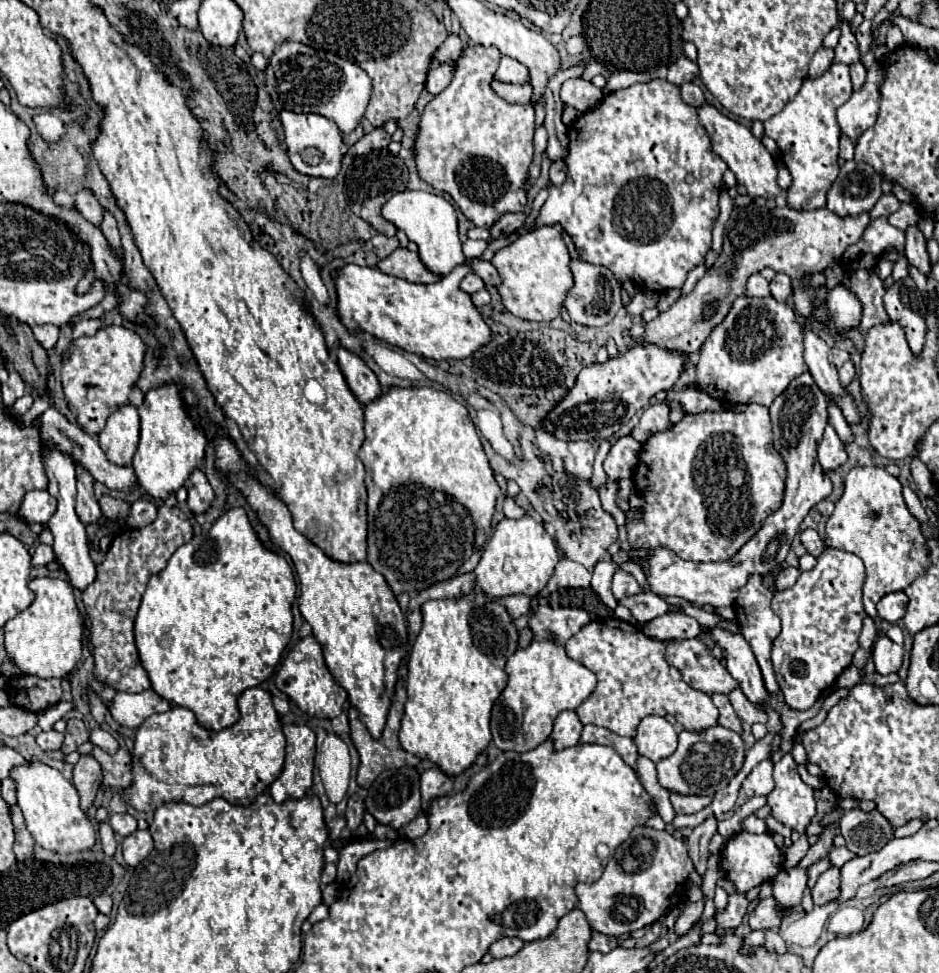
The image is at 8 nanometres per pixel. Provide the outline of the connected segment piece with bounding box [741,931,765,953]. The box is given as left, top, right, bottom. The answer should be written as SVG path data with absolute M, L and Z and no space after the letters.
M751 931L751 935L749 937L745 937L745 945L743 945L743 953L749 953L753 947L757 947L757 945L763 945L763 941L765 941L765 933L763 931Z

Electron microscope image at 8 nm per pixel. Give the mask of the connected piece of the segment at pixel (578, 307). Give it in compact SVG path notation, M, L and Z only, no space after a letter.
M571 261L571 269L573 269L575 285L569 291L569 297L565 299L565 309L569 311L571 319L587 327L607 325L623 305L619 295L619 281L613 277L613 273L609 273L609 269L601 265L589 265L587 261Z

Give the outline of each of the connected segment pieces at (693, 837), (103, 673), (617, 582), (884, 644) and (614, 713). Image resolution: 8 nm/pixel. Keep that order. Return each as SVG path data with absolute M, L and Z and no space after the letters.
M707 817L701 825L697 825L693 829L693 833L687 837L689 843L689 855L695 863L695 869L703 875L705 873L705 861L709 857L709 851L707 851L707 845L709 845L709 839L717 833L717 817Z
M167 505L159 507L159 515L151 525L145 529L125 531L113 541L105 561L97 565L95 583L89 585L89 589L83 593L87 619L91 619L91 641L97 677L117 691L141 693L151 687L133 641L133 621L149 577L163 571L175 549L187 543L191 537L193 527L181 509Z
M619 569L613 575L613 595L615 595L617 601L621 601L625 597L631 597L631 595L637 595L641 591L643 591L641 585L629 573L625 573L623 569Z
M879 635L877 643L875 643L873 659L875 659L877 673L889 675L893 671L899 671L899 667L903 663L903 647L893 643L887 635Z
M615 617L585 625L565 643L567 655L597 675L597 689L577 709L583 725L605 727L623 737L635 737L641 719L649 715L673 715L677 723L691 733L701 733L719 723L719 709L707 693L695 691L681 681L677 669L665 661L665 645L643 635L635 625Z

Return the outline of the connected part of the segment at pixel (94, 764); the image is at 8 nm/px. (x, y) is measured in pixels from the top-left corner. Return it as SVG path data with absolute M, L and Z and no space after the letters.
M91 753L81 755L77 765L73 767L73 783L75 783L75 789L79 791L81 807L85 811L93 805L101 779L103 779L103 773L101 773L99 761Z

